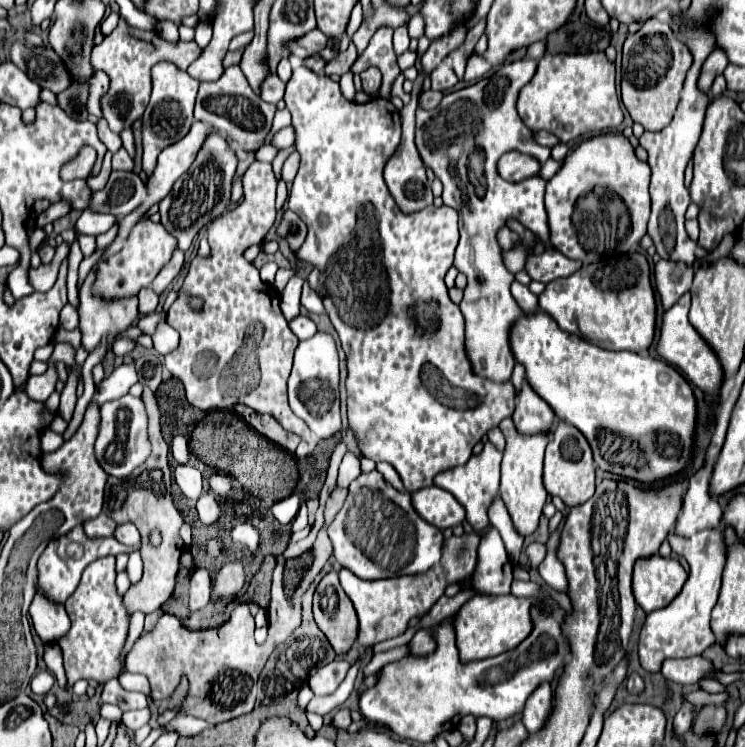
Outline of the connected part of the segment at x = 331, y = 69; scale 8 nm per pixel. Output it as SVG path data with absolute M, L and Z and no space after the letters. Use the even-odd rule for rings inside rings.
M351 42L345 51L340 51L332 61L328 61L324 73L326 73L326 76L331 76L332 73L341 76L350 69L356 59L357 49L354 47L354 43Z

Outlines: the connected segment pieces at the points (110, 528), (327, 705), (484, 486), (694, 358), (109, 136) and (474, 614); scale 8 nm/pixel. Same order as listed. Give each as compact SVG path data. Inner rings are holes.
M106 513L98 515L96 519L90 519L86 521L84 525L84 531L90 539L96 539L96 537L114 537L114 531L116 531L116 523L114 519L110 519Z
M358 659L349 669L344 679L344 683L342 683L332 695L326 695L326 697L314 697L314 699L308 703L306 711L318 713L318 715L322 715L322 717L334 713L334 711L348 699L348 695L353 692L359 666L360 661Z
M492 443L484 445L484 451L478 457L470 457L466 465L458 465L454 469L446 469L434 477L434 485L450 491L466 509L466 521L474 527L474 531L482 531L490 525L488 509L492 501L500 495L500 461L502 453L492 447Z
M684 293L678 299L678 303L664 313L662 333L660 333L660 341L658 341L658 355L664 361L668 361L672 367L680 369L704 393L712 393L712 395L720 393L722 381L724 381L722 363L720 363L718 355L714 353L714 349L708 347L708 343L702 339L702 335L688 321L688 311L690 311L690 293Z
M104 119L98 121L98 137L100 137L100 141L108 147L108 151L112 151L112 153L116 153L116 151L122 147L122 141L118 139L118 135L114 135L114 133L108 129L108 123L106 123Z
M472 595L454 615L452 615L452 627L456 631L456 647L460 653L462 663L488 659L494 655L500 655L504 651L514 649L518 643L522 643L530 631L530 607L532 603L542 603L542 599L530 599L530 597L514 597L514 595Z

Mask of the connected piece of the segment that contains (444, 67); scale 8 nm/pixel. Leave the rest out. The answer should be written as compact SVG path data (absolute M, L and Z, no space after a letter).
M448 57L432 71L430 78L431 89L435 91L448 91L448 89L452 89L458 83L458 77L456 77Z

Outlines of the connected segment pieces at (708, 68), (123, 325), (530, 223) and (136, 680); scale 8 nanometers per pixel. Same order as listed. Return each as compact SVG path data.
M720 47L714 49L714 53L710 53L710 57L706 59L704 67L702 67L702 75L700 75L700 85L704 91L710 91L710 85L714 81L716 75L720 75L728 65L728 57L726 57L726 51L722 51Z
M94 269L90 271L86 283L80 289L80 331L82 347L92 353L102 339L108 341L108 351L114 345L114 339L126 331L138 317L138 299L120 299L120 301L102 301L92 295Z
M518 59L502 65L488 79L452 91L436 109L426 111L418 107L416 111L416 147L420 157L442 181L444 205L454 207L460 215L460 243L454 265L468 277L460 303L466 319L466 351L474 371L496 381L508 381L512 375L514 353L510 347L510 329L522 317L510 293L512 273L504 265L498 231L506 227L508 219L516 219L543 242L548 242L550 236L544 211L548 181L532 177L520 183L508 183L498 173L498 161L508 151L528 153L540 163L550 159L550 148L536 143L534 131L524 125L516 111L518 93L532 79L534 71L534 59Z
M122 673L120 675L120 685L126 689L126 691L140 691L144 693L146 697L150 697L152 689L150 689L150 681L146 675L140 675L140 673Z

